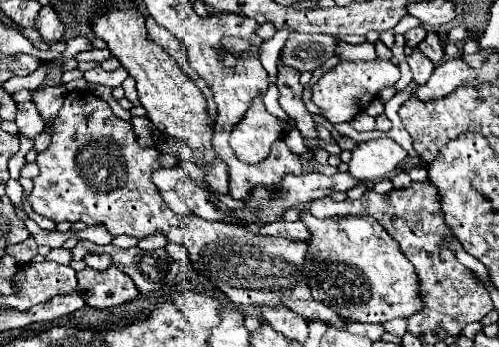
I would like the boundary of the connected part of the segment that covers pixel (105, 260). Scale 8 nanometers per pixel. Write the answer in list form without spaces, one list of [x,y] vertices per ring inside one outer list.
[[[88,255],[88,257],[84,257],[84,261],[86,261],[88,267],[92,267],[96,271],[104,271],[104,269],[108,269],[112,265],[108,255]]]

